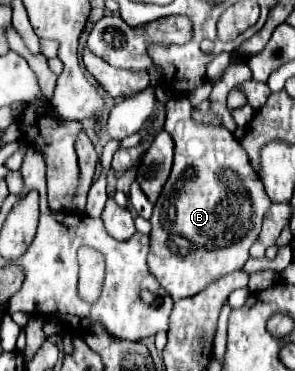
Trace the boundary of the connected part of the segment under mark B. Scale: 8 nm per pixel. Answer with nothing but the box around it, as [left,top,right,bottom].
[149,94,271,300]

